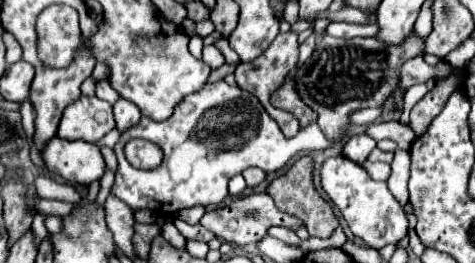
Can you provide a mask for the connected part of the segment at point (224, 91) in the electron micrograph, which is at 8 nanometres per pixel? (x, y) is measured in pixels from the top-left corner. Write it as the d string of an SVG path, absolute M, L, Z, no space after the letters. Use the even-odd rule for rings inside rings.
M219 81L219 85L205 85L199 93L193 93L181 101L181 105L175 109L173 117L169 121L149 121L147 117L141 119L137 129L131 129L129 133L123 133L119 143L115 145L115 155L119 159L119 173L115 177L115 183L111 187L111 193L117 195L121 201L125 201L133 211L139 209L149 209L155 215L175 215L177 211L185 207L193 207L197 203L201 205L219 205L227 199L227 183L233 175L241 173L247 167L261 167L263 171L277 171L281 169L293 155L299 151L315 151L315 149L325 149L335 145L337 141L327 141L327 137L321 133L317 123L301 129L295 137L285 139L277 123L269 117L269 113L259 105L259 101L251 95L245 93L239 87L231 87L225 81ZM129 139L147 139L157 143L163 149L163 161L159 167L141 171L135 169L131 163L125 159L125 145Z

